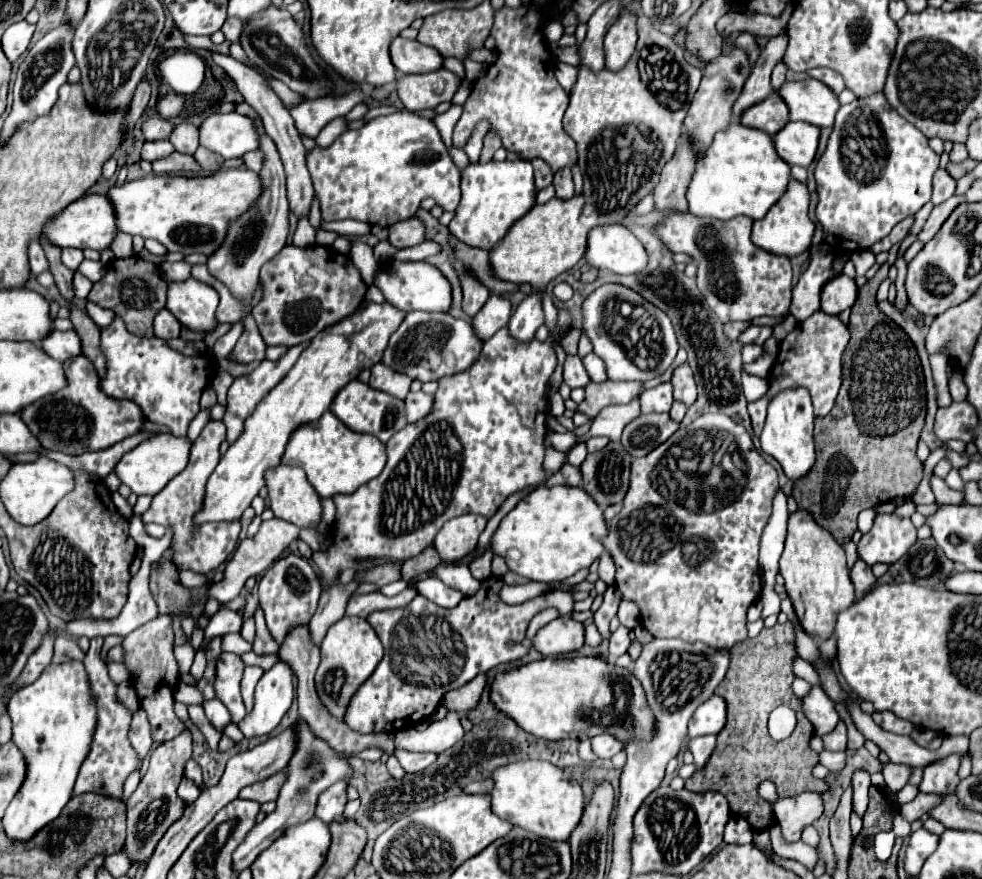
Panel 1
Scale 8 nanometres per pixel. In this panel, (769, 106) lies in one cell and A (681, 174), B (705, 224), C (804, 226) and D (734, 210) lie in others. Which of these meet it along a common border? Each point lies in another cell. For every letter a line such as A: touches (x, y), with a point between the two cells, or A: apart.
A: apart
B: apart
C: apart
D: touches (756, 129)

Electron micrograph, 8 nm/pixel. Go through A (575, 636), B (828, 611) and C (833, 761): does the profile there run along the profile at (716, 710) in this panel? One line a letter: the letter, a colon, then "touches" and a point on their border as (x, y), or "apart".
A: apart
B: apart
C: apart

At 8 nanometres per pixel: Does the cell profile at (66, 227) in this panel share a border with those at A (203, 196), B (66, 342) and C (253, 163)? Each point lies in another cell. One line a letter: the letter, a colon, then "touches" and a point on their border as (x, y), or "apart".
A: touches (113, 211)
B: apart
C: apart

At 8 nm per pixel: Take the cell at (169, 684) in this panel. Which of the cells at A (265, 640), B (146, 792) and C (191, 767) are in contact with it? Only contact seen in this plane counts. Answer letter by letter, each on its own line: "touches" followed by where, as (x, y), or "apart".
A: apart
B: touches (174, 737)
C: apart

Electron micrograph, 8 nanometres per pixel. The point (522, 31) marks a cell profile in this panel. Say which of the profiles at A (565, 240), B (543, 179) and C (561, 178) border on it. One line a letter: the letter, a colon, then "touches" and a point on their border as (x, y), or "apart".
A: touches (568, 133)
B: touches (544, 161)
C: touches (561, 167)

